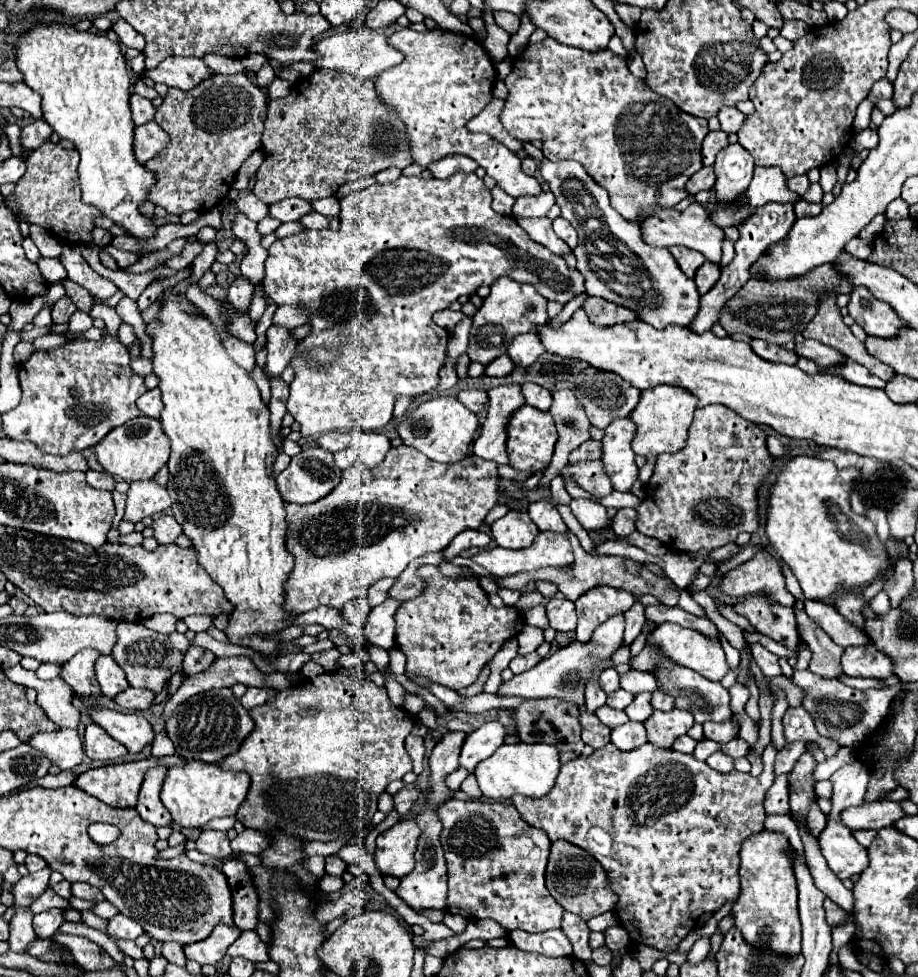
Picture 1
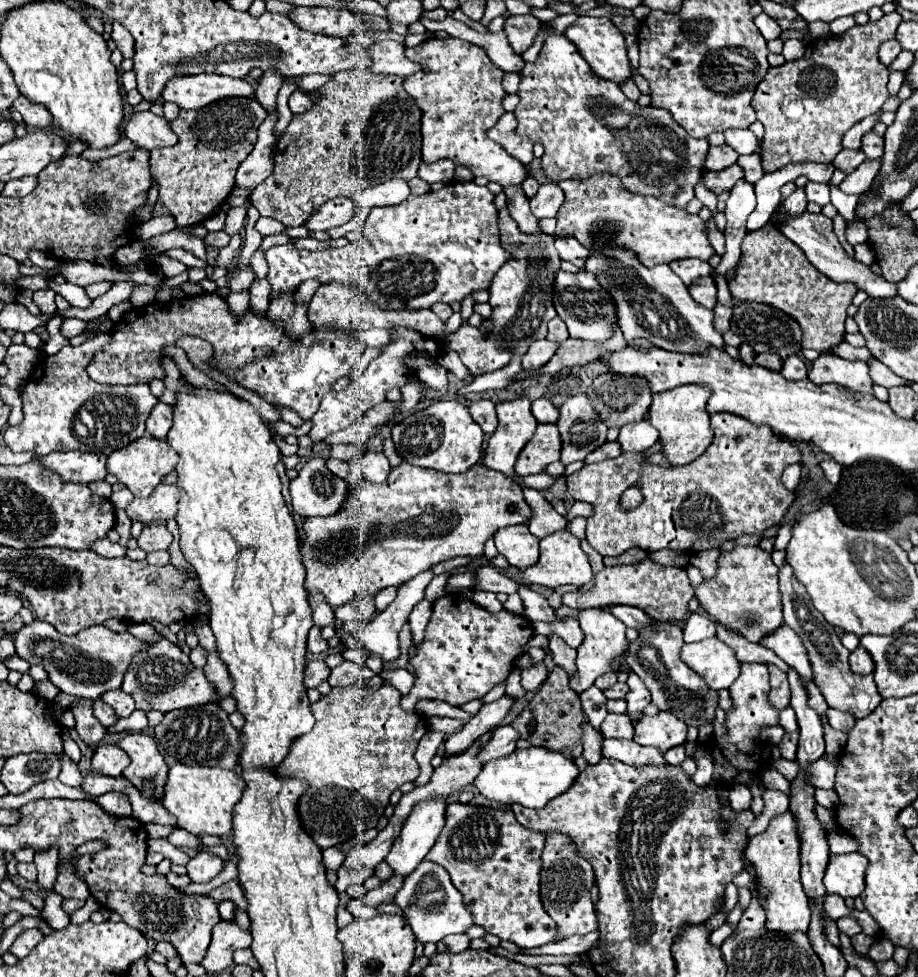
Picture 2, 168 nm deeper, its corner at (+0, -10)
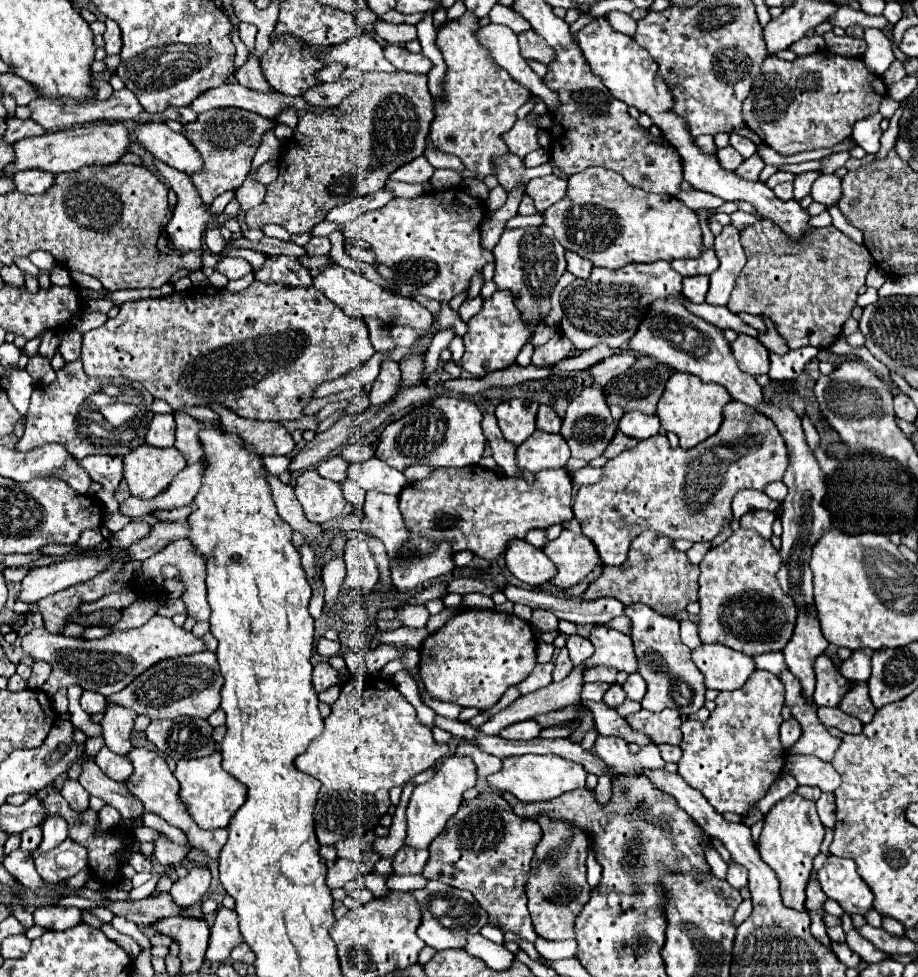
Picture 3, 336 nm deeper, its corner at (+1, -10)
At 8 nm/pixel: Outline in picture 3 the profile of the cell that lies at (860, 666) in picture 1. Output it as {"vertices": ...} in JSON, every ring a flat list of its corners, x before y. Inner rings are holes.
{"vertices":[[869,648,853,652,851,658,847,658,841,664,841,674,847,680,851,680,851,682,865,682,865,680,869,680,869,674,871,674,871,656,873,656,873,650,869,650]]}

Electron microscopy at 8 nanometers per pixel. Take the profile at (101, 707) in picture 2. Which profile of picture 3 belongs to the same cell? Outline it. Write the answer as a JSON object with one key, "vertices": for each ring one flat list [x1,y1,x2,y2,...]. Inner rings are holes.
{"vertices":[[85,690,85,692,81,694,81,708,83,708,85,712,91,712,91,714,103,712,103,708,105,708,105,698,103,698,101,694,95,694,95,692,91,692,91,690]]}

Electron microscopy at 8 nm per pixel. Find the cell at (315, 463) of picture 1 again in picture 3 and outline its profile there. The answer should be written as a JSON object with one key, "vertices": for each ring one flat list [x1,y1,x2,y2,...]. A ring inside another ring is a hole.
{"vertices":[[305,470,297,478,295,496,301,502,309,522,321,524,353,512,353,506,341,494,341,486,333,480,321,478,315,470]]}

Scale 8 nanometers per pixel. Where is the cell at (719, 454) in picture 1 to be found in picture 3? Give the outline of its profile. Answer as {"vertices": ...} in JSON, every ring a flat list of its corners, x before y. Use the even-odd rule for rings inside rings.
{"vertices":[[729,402,725,406,723,416,725,418,719,432,703,440,703,444,683,450,683,448,671,448,667,436,661,434,651,436,647,440,641,440,635,448,629,448,619,456,611,458,603,466,605,470,603,480,579,488,573,512,577,522,581,524,583,534,593,540,603,564,621,566,627,560,631,542,643,530,653,530,659,532,659,536,669,536,673,540,679,538,691,542,713,540,725,526,731,524,731,500,737,494,737,490,741,488,765,490,769,482,783,478,785,468,789,464,787,446,775,424,767,416,759,414,757,410,741,402]]}

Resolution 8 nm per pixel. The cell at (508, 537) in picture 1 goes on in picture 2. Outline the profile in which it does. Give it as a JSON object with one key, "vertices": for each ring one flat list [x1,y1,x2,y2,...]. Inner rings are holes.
{"vertices":[[526,524,506,526,494,534,498,552,516,568,528,568,538,560,538,538]]}

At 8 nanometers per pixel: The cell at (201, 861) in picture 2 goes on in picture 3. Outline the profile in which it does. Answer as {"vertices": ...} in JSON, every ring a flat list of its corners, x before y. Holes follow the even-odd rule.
{"vertices":[[191,868,189,876,179,878,169,894,179,908,187,910,205,896,209,882,211,882,211,872,207,868]]}

